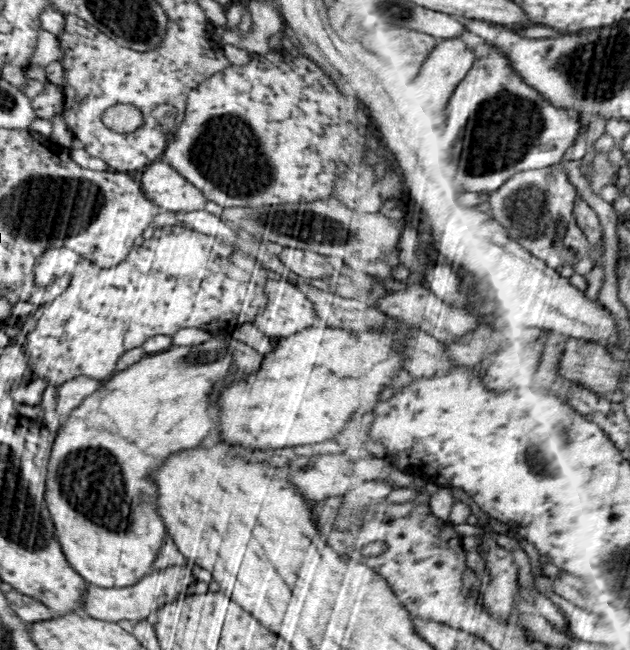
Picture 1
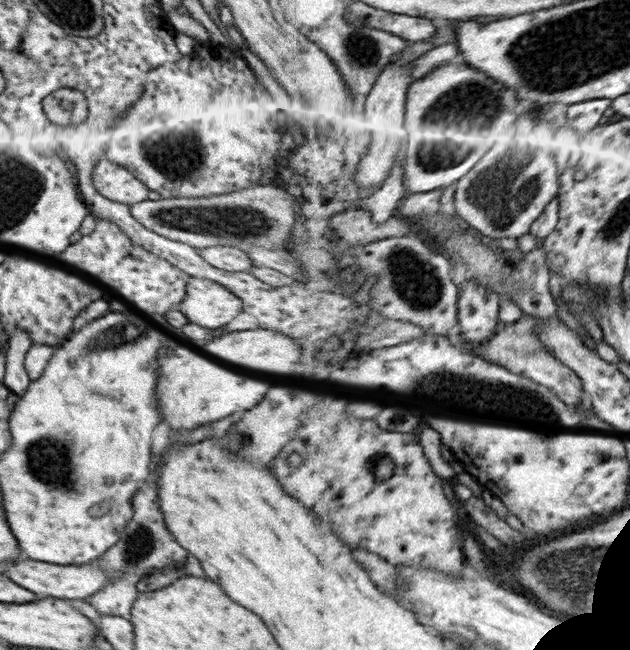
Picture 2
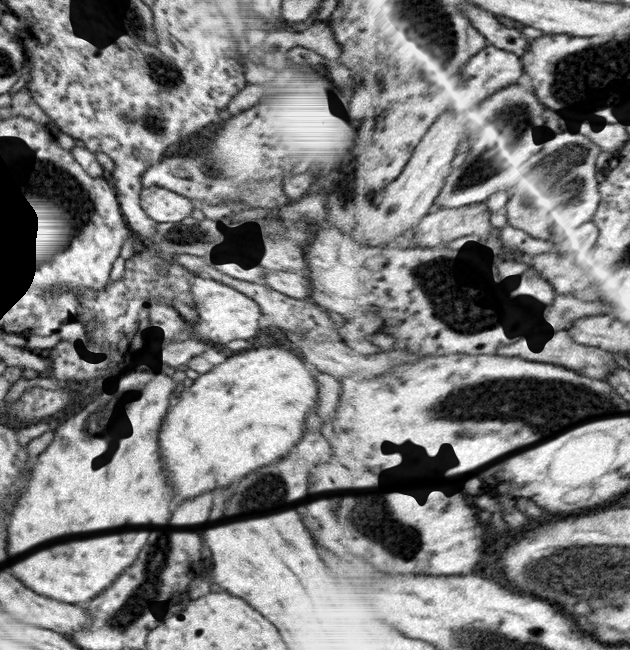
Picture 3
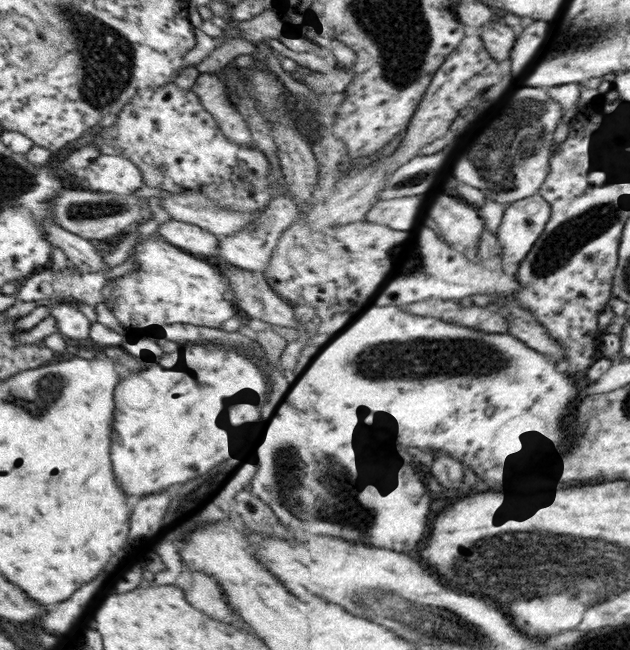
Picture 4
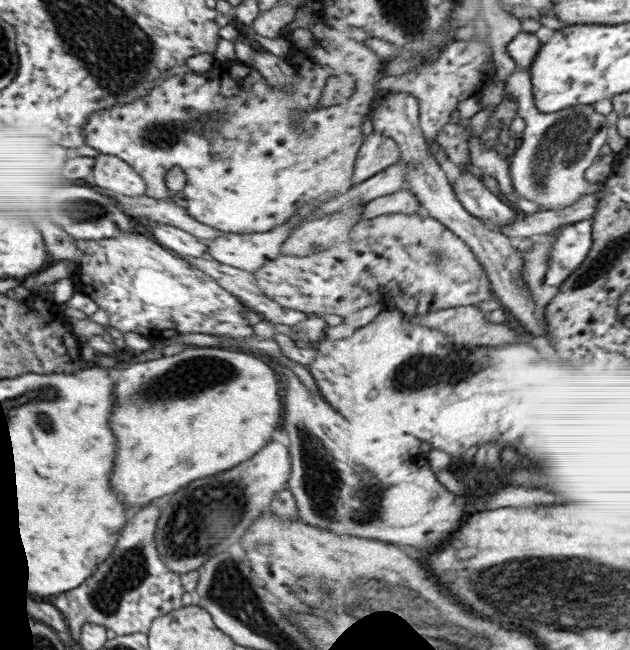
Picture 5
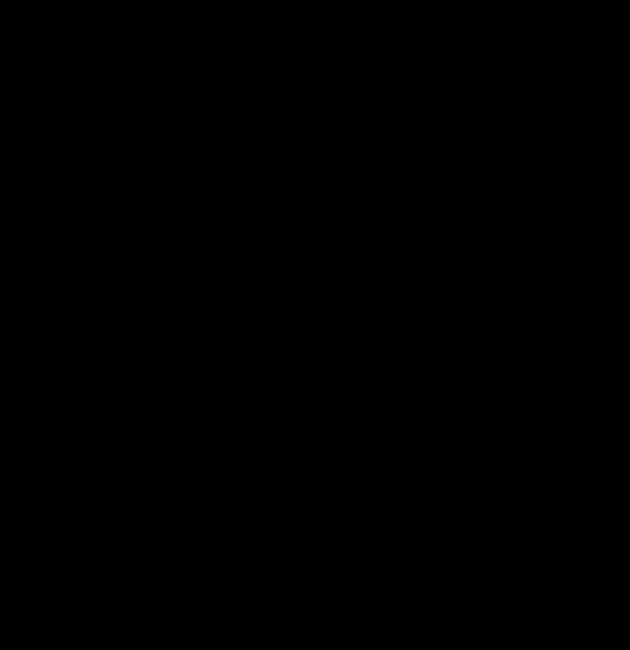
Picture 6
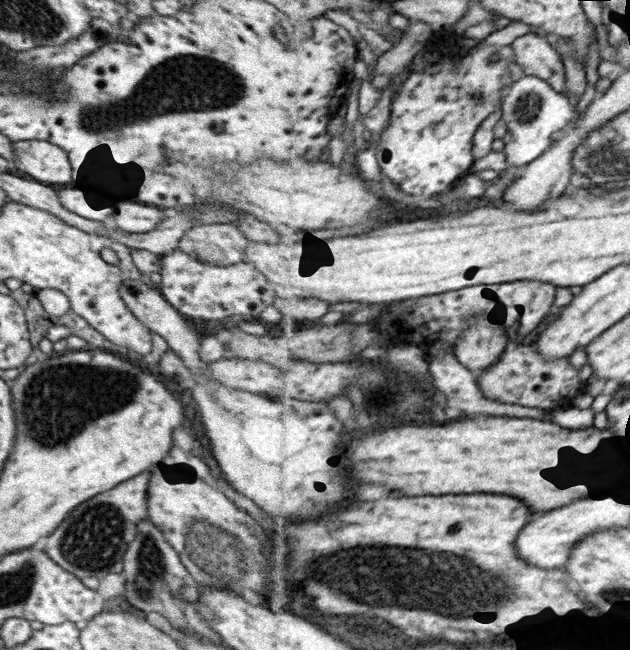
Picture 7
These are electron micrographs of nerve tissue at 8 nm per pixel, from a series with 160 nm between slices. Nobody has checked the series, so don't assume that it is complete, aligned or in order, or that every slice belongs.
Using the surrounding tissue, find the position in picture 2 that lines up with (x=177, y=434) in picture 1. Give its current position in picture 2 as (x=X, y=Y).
(x=150, y=401)

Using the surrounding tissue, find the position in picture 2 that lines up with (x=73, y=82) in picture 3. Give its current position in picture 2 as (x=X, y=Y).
(x=12, y=82)

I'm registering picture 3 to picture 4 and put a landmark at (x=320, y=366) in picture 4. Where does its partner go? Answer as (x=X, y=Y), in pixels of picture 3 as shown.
(x=371, y=411)

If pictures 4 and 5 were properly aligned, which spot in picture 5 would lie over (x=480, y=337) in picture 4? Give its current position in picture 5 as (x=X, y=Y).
(x=514, y=345)

